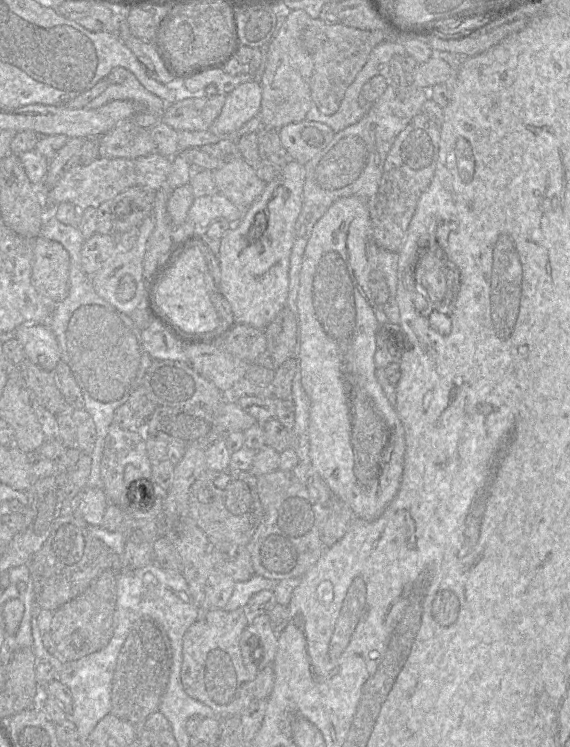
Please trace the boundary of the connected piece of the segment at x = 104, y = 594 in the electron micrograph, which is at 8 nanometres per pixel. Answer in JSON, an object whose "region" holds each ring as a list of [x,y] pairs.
{"region":[[[103,571],[78,597],[54,612],[50,634],[64,661],[73,661],[95,653],[108,645],[113,636],[113,616],[117,601],[116,572]]]}

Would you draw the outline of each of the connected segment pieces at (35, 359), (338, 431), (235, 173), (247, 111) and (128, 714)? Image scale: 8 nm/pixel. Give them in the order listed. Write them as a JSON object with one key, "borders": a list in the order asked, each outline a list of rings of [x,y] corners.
{"borders":[[[[46,323],[22,324],[13,336],[23,346],[25,356],[43,370],[53,372],[61,360],[58,341]]],[[[359,196],[341,197],[337,199],[316,222],[307,242],[300,270],[300,285],[297,298],[299,338],[301,342],[300,366],[301,383],[310,399],[309,413],[309,456],[313,469],[327,484],[331,491],[346,503],[357,518],[372,521],[384,512],[388,504],[396,496],[402,479],[405,454],[405,431],[393,406],[387,400],[382,387],[376,378],[374,354],[376,351],[376,335],[379,329],[388,323],[382,310],[383,305],[374,302],[369,288],[371,268],[366,256],[366,247],[371,237],[371,217],[366,200]]],[[[242,157],[212,170],[212,177],[218,193],[241,209],[247,209],[267,184],[257,176],[255,165]]],[[[255,81],[242,83],[226,95],[219,116],[208,129],[214,134],[237,131],[260,112],[262,86]]],[[[142,616],[132,625],[116,660],[111,689],[111,713],[137,724],[158,711],[172,666],[172,647],[163,626],[150,616]]]]}

